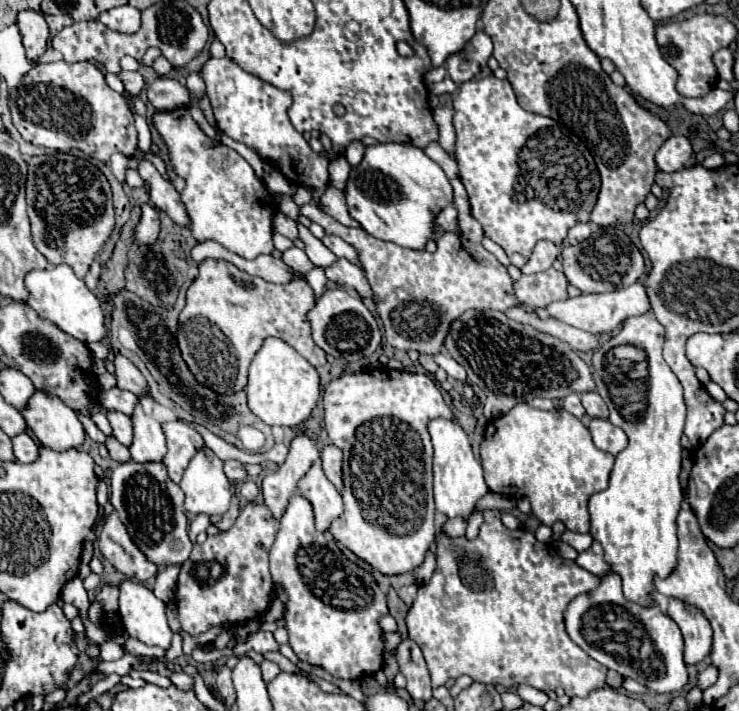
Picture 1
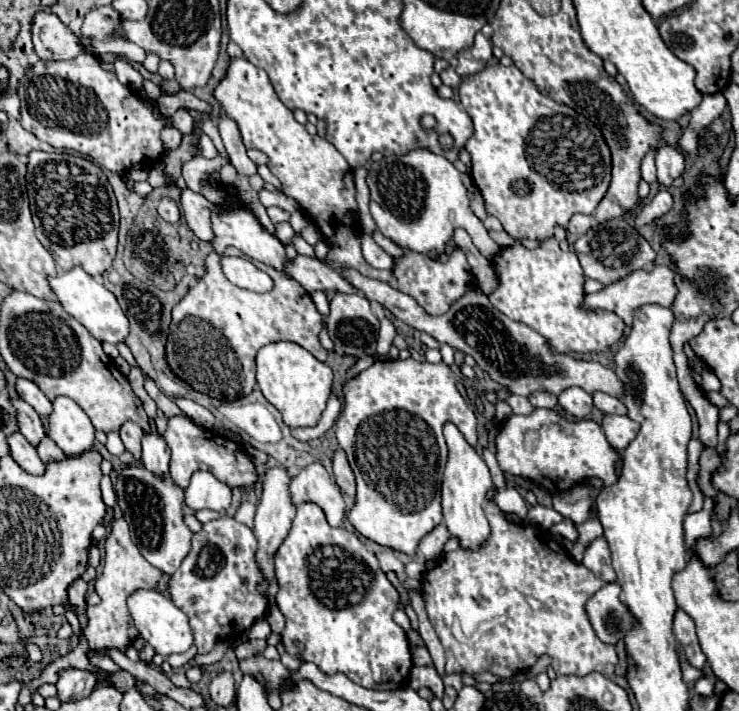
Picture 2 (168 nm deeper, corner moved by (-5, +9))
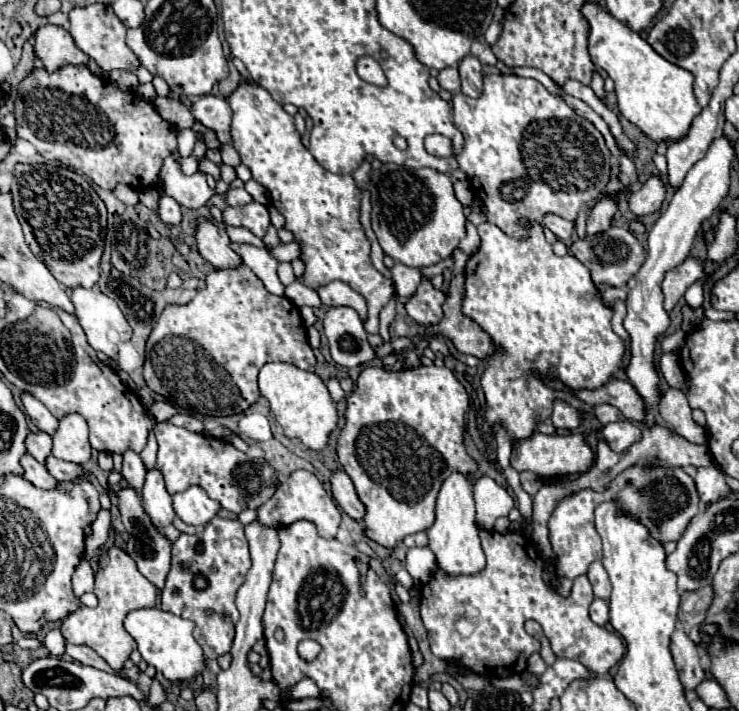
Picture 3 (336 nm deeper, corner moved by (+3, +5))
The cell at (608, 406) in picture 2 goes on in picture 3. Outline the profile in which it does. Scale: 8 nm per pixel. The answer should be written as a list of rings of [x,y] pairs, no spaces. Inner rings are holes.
[[[596,405],[596,407],[594,407],[594,413],[596,413],[596,419],[598,419],[602,425],[624,419],[624,415],[622,415],[616,407],[612,407],[612,405]]]

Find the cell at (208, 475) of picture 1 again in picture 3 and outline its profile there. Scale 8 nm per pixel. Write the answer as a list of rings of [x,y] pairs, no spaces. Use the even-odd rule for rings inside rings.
[[[192,485],[184,493],[174,495],[176,515],[184,523],[190,523],[194,527],[204,527],[206,521],[210,521],[218,513],[218,509],[220,509],[220,503],[210,499],[208,493],[198,485]]]

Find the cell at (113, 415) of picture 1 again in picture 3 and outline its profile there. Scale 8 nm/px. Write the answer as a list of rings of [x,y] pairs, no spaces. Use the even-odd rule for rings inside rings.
[[[124,451],[122,457],[124,457],[124,463],[122,463],[124,479],[128,481],[130,487],[142,491],[142,481],[144,481],[144,475],[146,475],[146,467],[144,467],[140,455],[134,453],[134,451]]]

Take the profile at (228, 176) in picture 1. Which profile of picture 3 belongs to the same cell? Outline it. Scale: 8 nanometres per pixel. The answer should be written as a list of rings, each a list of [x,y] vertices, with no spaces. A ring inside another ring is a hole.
[[[230,243],[230,247],[262,279],[262,283],[266,285],[266,289],[270,293],[274,293],[274,295],[284,293],[284,285],[280,283],[280,279],[276,275],[278,259],[272,255],[272,251],[268,247],[256,247],[256,245],[246,245],[246,243]]]

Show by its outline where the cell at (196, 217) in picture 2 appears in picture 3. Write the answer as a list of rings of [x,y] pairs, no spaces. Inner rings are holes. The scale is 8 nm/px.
[[[210,217],[196,219],[196,243],[200,255],[214,267],[238,267],[242,259],[230,249],[226,231]]]

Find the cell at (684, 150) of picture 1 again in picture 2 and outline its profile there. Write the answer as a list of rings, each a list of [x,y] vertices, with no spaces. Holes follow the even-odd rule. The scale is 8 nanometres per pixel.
[[[660,147],[656,153],[656,179],[660,185],[670,187],[674,179],[678,179],[684,173],[684,155],[678,147]]]

